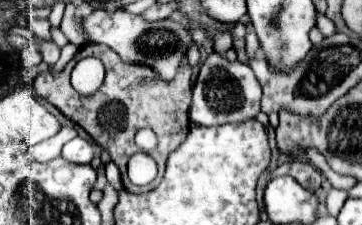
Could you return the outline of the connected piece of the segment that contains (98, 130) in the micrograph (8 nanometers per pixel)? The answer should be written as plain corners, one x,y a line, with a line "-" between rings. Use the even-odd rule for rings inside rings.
89,44
89,46
81,48
79,54
59,74
53,74
51,68
45,72
39,72
33,80
33,90
35,90
37,98
45,98
47,102
55,104
69,120
79,124
103,150
107,150
111,154
113,162
121,170
125,190
133,192
133,194
143,194
143,192
151,190
151,184
133,186
127,180
127,160
129,160
129,156
133,156
137,152
137,146
133,140
137,130
151,128
159,138
159,146
153,152
153,158
157,160
157,166
159,166
159,176
165,170
167,156
175,148
179,148
179,144
185,140
185,134
189,132
187,110
189,110
189,102
191,102
191,70
189,70
187,60
185,60
185,64
181,64
173,82
163,82
163,80
157,80
157,76
153,72
149,72
149,68
145,68
145,66
121,64
121,60
117,60
117,54
111,48
105,48
103,44
-
83,56
101,58
105,64
105,72
107,72
103,86
91,96
77,94
73,90
73,86
69,84
71,68

